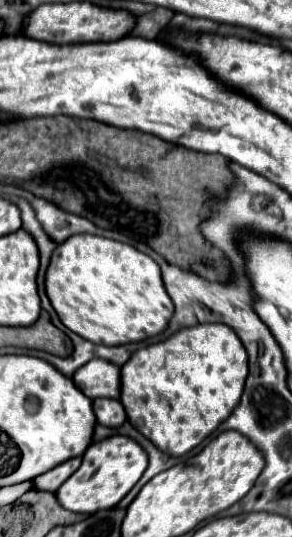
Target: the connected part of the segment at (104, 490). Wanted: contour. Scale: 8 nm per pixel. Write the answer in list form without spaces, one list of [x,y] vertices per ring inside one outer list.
[[[113,435],[103,441],[91,443],[83,453],[81,467],[57,489],[59,503],[75,513],[95,513],[115,507],[131,487],[141,479],[147,469],[147,453],[143,447],[127,435]]]

